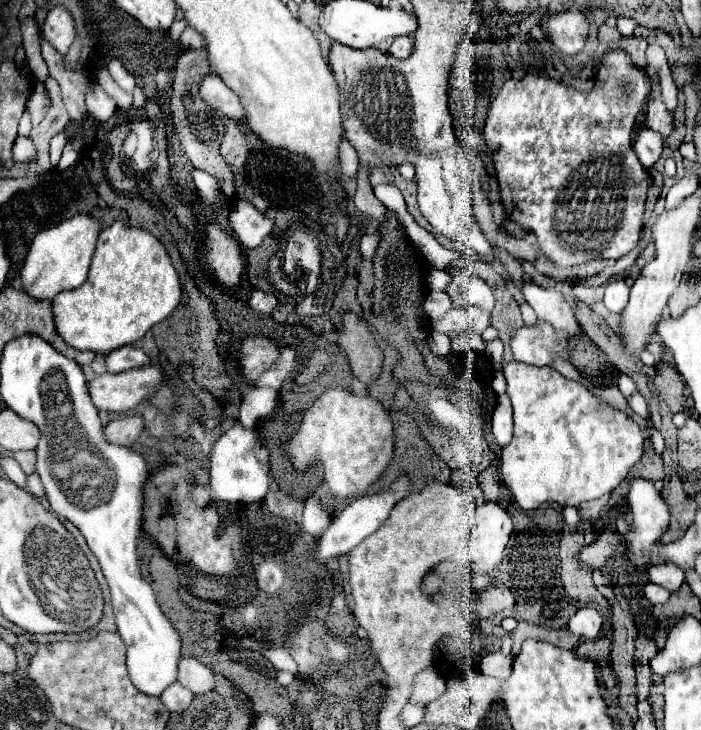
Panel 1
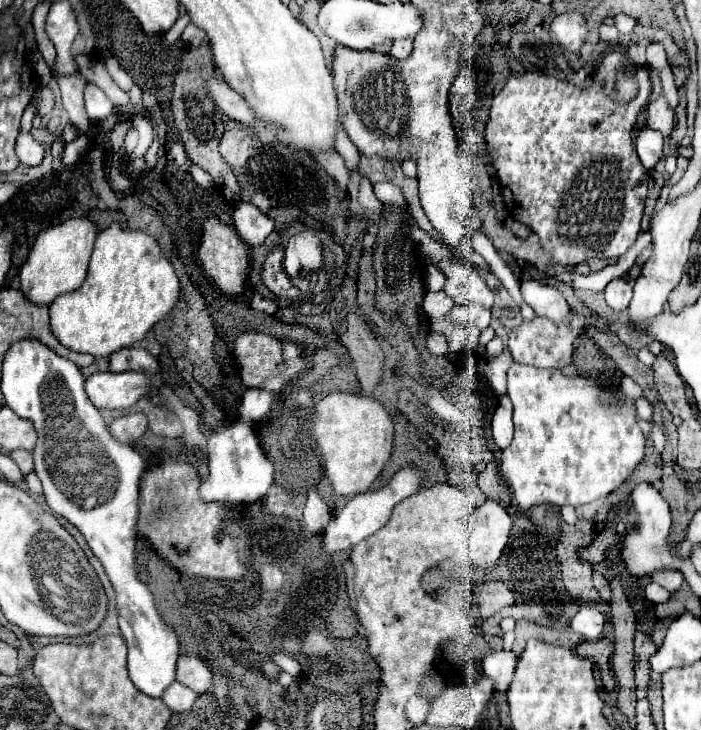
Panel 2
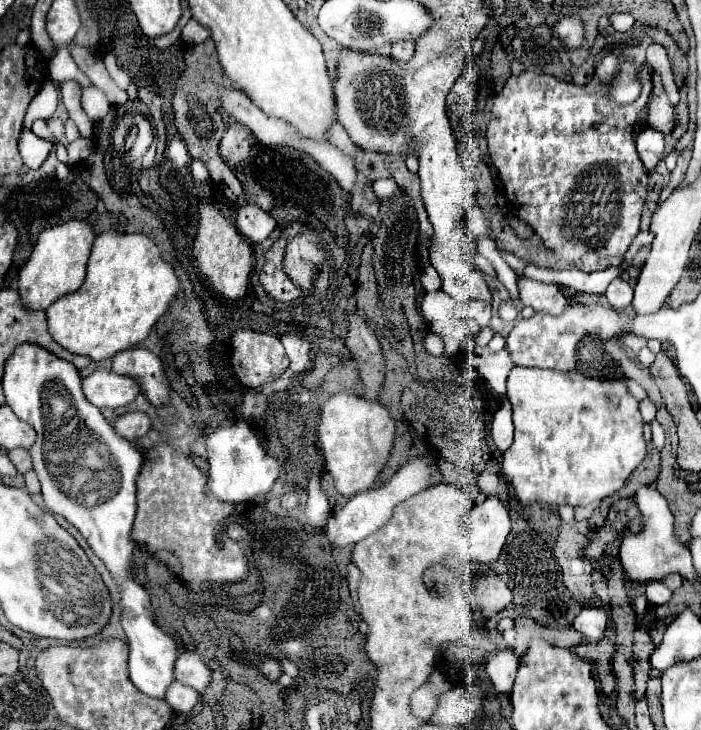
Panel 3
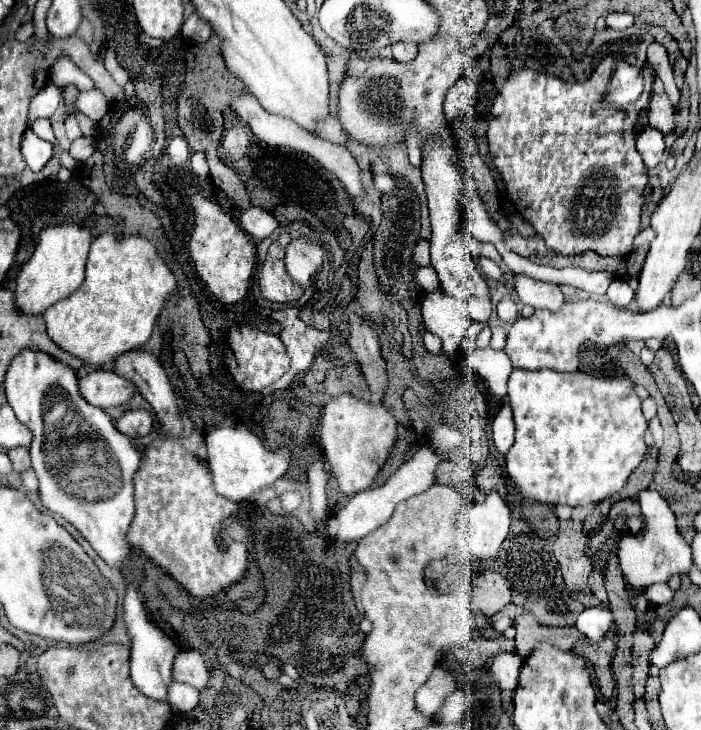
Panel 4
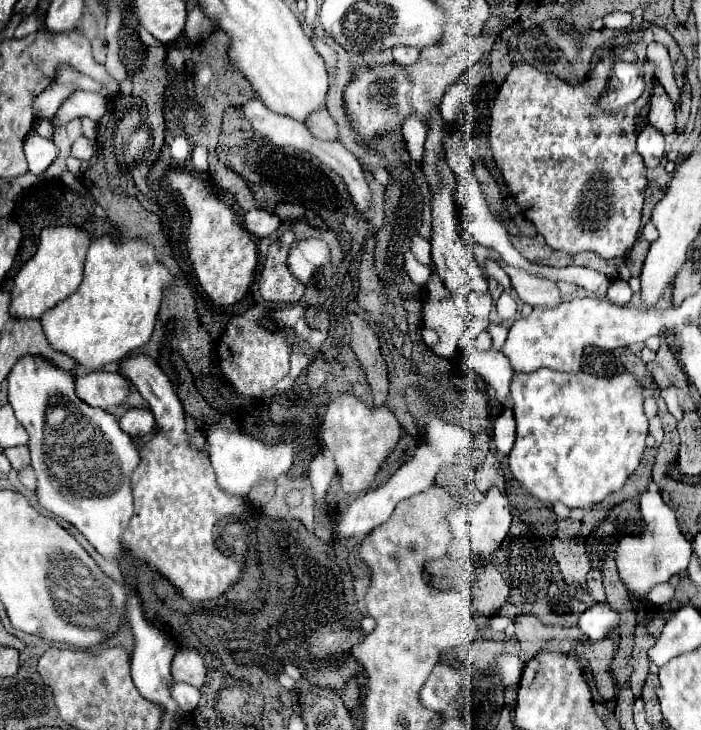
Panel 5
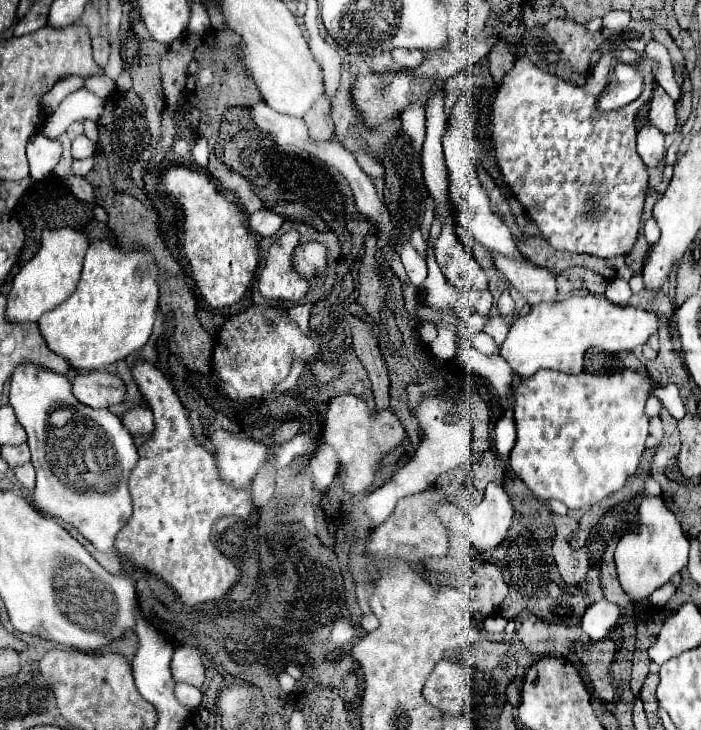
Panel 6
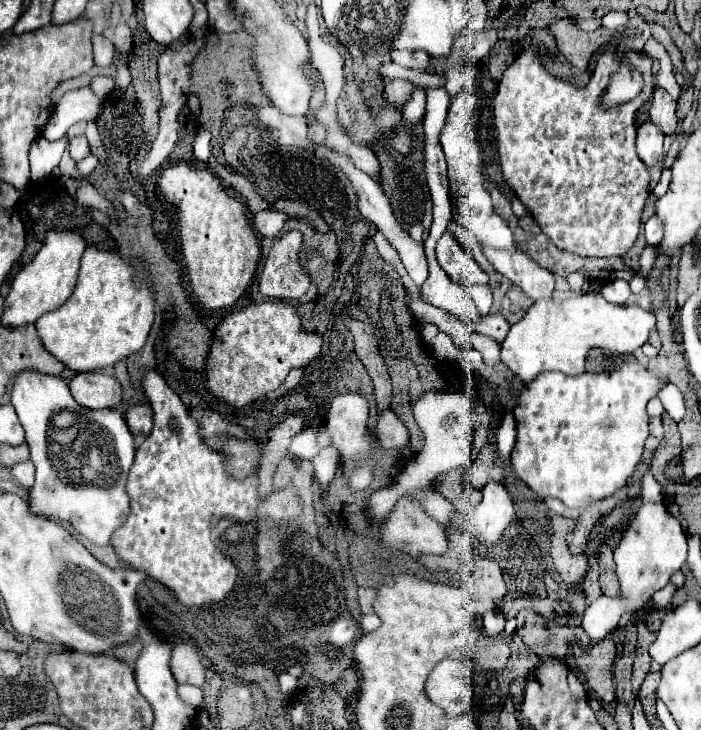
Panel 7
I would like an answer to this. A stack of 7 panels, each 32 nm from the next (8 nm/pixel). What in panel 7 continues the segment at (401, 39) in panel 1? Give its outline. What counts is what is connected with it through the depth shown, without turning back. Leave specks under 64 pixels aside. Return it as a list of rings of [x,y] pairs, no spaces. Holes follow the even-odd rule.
[[[392,50],[390,52],[392,56],[392,62],[404,66],[404,68],[414,68],[414,70],[420,70],[428,64],[428,54],[424,52],[404,52],[404,50]]]

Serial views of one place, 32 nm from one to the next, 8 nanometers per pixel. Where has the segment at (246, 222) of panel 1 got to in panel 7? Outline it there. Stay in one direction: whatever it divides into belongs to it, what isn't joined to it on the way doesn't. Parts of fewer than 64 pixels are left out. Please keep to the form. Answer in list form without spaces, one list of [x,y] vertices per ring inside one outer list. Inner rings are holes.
[[[264,210],[264,212],[258,212],[252,216],[252,226],[262,236],[276,236],[282,230],[286,220],[288,220],[288,216],[282,212]]]

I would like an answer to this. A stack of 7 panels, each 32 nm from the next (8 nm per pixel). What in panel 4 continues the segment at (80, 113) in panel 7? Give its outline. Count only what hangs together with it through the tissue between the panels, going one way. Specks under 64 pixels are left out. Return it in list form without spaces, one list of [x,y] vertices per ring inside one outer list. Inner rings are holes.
[[[100,90],[80,92],[78,100],[76,100],[76,110],[86,114],[94,122],[104,118],[104,114],[108,112],[108,106],[110,106],[110,102],[106,100],[106,96]]]

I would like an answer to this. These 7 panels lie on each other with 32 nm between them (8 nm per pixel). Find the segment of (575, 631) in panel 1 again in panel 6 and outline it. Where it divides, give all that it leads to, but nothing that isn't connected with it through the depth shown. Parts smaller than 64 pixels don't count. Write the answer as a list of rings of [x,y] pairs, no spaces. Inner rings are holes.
[[[600,600],[594,602],[582,616],[582,630],[590,636],[592,642],[604,640],[608,636],[608,632],[618,626],[622,622],[622,612],[616,604],[608,602],[608,600]]]

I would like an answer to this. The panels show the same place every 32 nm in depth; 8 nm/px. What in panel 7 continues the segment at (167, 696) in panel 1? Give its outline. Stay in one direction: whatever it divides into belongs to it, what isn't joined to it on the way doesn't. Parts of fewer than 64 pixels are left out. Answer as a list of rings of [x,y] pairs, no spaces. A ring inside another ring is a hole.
[[[178,684],[178,696],[184,704],[192,706],[192,708],[198,708],[200,702],[202,702],[202,690],[196,688],[196,686],[190,686],[190,684]]]

